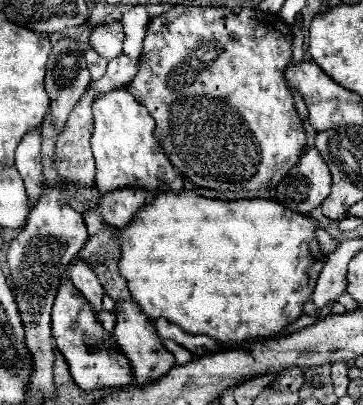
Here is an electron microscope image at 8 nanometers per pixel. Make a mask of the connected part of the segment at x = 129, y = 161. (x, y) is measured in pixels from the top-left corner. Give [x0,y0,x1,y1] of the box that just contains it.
[91,87,183,195]

